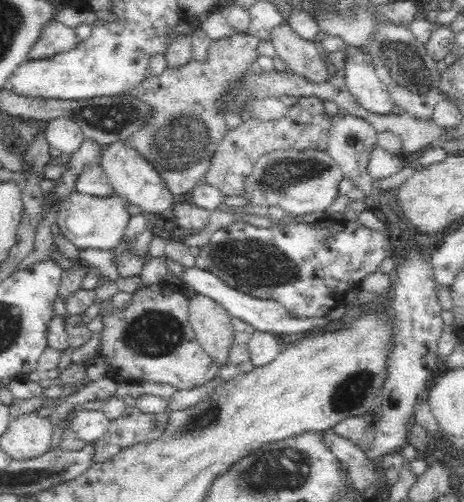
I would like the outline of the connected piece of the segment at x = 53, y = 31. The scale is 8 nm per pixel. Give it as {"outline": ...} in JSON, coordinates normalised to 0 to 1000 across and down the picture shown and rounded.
{"outline":[[[116,40],[95,62],[88,80],[69,92],[60,104],[60,118],[88,118],[119,108],[155,100],[175,92],[175,74],[166,60],[125,40]]]}

